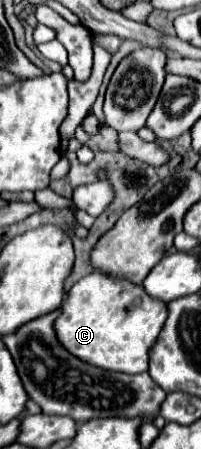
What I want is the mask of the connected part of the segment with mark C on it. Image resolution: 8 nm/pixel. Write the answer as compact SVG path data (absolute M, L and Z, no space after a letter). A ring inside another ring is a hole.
M90 273L76 281L60 305L60 317L54 321L56 339L68 353L80 361L128 375L148 369L148 349L166 321L166 303L152 299L138 285L116 281L102 273Z

